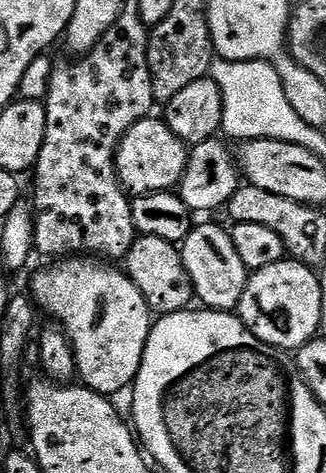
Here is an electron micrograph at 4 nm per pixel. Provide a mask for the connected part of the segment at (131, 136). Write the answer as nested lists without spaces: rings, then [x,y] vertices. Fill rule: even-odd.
[[[148,117],[137,125],[133,125],[133,129],[129,129],[129,133],[120,143],[115,157],[115,170],[119,172],[119,182],[122,183],[123,190],[132,196],[148,195],[154,191],[170,191],[178,188],[187,168],[188,148],[171,132],[162,118],[155,118]]]

